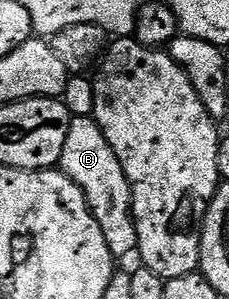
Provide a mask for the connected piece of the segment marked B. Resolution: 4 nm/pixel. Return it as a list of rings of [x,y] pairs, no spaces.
[[[80,115],[71,118],[68,137],[64,141],[60,170],[84,193],[92,217],[96,217],[96,225],[100,225],[100,233],[104,233],[104,241],[108,241],[108,249],[114,254],[115,260],[122,261],[125,255],[133,256],[138,249],[138,238],[136,237],[132,193],[128,185],[128,177],[120,161],[116,161],[116,153],[112,153],[112,145],[108,145],[108,137],[104,137],[100,125],[91,116]]]

